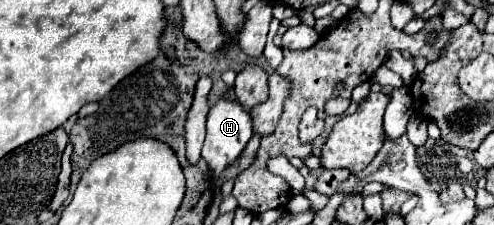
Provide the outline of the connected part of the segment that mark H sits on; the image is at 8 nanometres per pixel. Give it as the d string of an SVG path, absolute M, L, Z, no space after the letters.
M225 99L217 101L207 115L207 139L201 153L201 157L207 161L209 171L213 175L221 175L229 165L233 165L241 157L251 135L253 135L251 115L245 111L245 107L239 105L237 101L225 101Z

